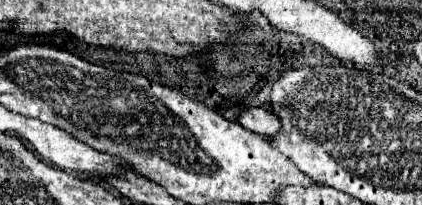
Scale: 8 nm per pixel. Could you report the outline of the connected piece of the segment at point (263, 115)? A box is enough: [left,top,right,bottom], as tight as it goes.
[238,108,282,138]

